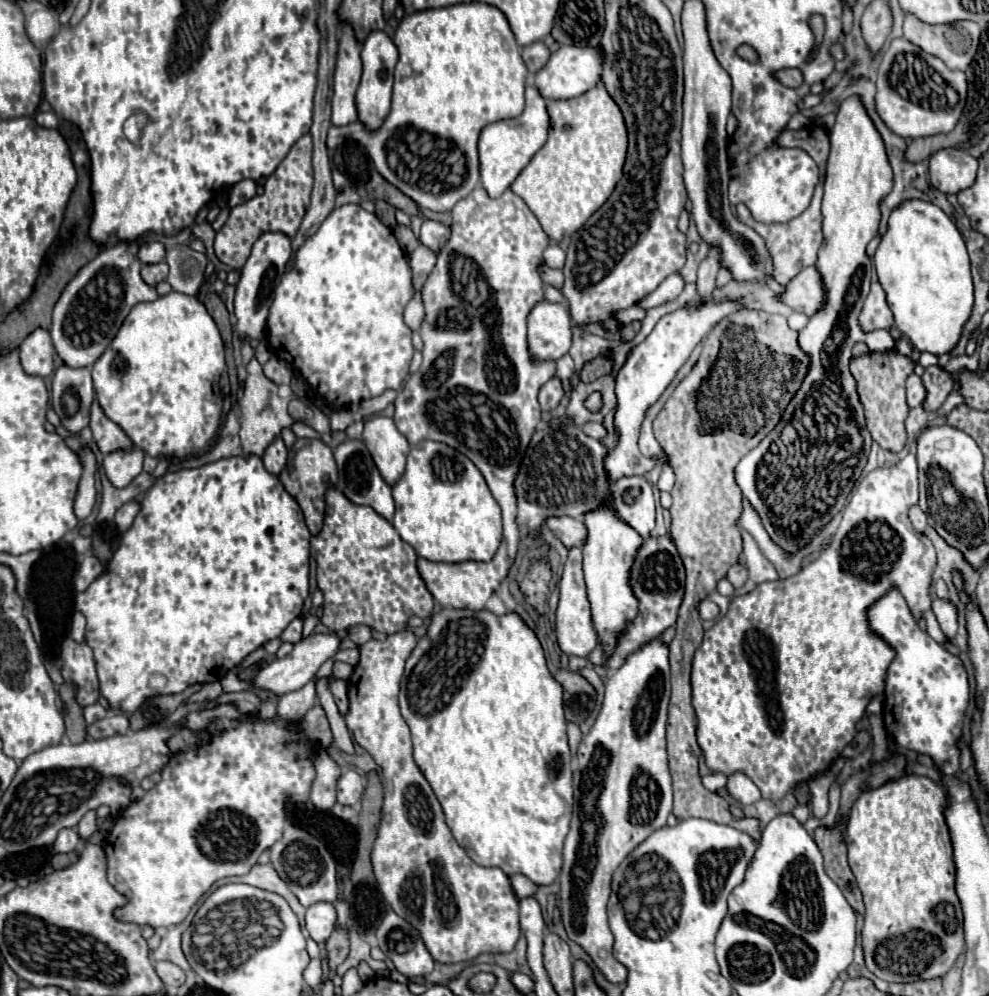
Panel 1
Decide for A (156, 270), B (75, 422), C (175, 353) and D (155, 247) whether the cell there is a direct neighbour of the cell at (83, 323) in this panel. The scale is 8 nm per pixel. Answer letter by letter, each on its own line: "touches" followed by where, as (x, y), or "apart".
A: touches (142, 277)
B: touches (75, 367)
C: touches (120, 327)
D: touches (139, 258)

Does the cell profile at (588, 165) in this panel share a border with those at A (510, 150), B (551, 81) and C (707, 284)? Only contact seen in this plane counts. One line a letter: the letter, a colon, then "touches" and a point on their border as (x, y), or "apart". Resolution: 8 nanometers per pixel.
A: touches (540, 147)
B: touches (575, 96)
C: apart

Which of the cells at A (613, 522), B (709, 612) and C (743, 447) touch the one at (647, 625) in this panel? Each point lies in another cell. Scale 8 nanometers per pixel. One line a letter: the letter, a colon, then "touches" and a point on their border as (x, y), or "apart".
A: touches (637, 606)
B: apart
C: touches (684, 574)

